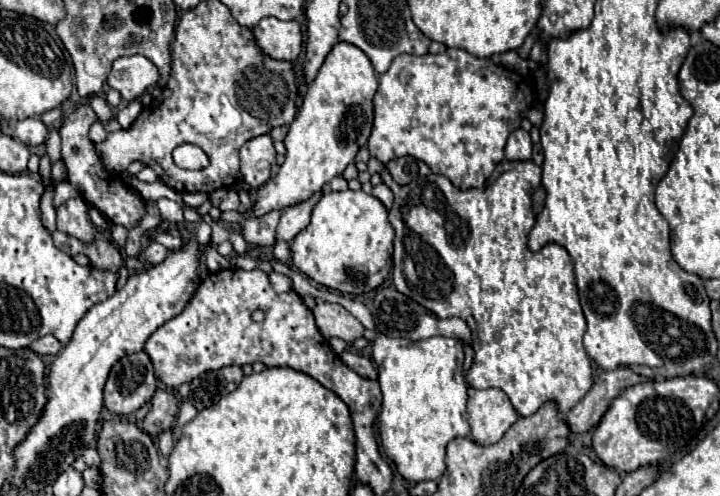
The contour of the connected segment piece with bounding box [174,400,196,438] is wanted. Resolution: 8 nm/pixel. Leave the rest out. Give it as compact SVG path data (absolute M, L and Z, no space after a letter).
M184 400L182 406L180 406L180 412L178 412L178 418L176 418L176 426L174 426L174 436L176 436L176 438L180 438L180 428L182 428L186 422L190 422L194 416L196 416L196 408L194 408L188 400Z

